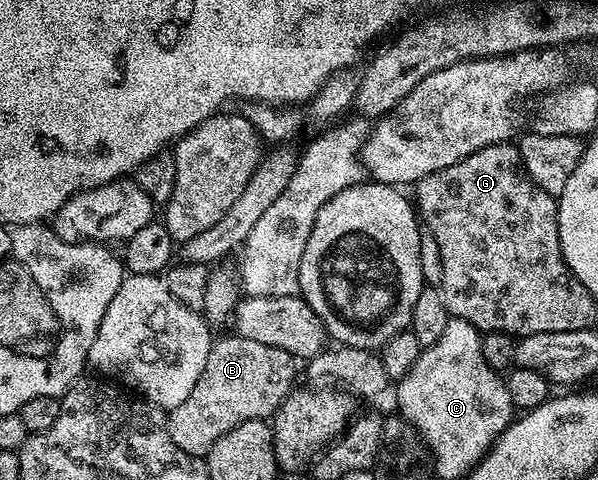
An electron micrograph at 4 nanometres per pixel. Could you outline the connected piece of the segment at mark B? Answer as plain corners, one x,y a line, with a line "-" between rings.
237,334
229,335
211,343
204,374
196,378
192,394
188,394
180,406
169,409
166,418
172,442
193,456
205,457
216,438
228,434
228,430
240,426
240,422
273,417
295,387
294,379
300,376
299,361
288,350
264,346
264,342

